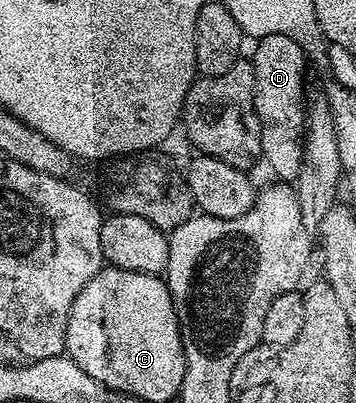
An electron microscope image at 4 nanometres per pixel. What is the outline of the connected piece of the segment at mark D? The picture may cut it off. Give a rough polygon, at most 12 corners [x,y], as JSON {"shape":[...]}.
{"shape":[[261,36],[250,53],[263,163],[295,181],[304,157],[302,46]]}

